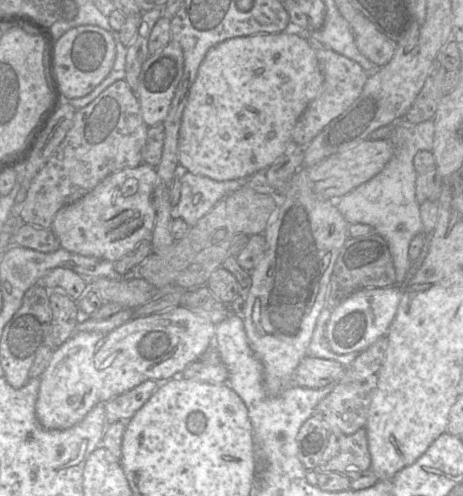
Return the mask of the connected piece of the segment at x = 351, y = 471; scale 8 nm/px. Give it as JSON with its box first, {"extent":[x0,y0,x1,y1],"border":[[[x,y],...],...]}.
{"extent":[318,428,371,479],"border":[[[361,428],[350,435],[331,431],[318,470],[338,472],[350,479],[371,471],[366,429]]]}

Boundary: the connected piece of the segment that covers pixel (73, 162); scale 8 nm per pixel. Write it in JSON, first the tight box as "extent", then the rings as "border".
{"extent":[20,79,149,229],"border":[[[124,79],[114,82],[90,104],[78,109],[72,128],[44,167],[34,177],[28,189],[20,213],[24,223],[50,229],[55,214],[63,206],[81,199],[110,174],[142,164],[142,149],[146,143],[148,128],[149,126],[142,118],[139,101]]]}

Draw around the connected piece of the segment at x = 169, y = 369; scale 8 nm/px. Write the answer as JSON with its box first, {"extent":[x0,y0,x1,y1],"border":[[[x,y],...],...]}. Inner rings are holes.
{"extent":[36,306,216,430],"border":[[[183,306],[132,318],[114,330],[72,334],[53,353],[39,376],[36,418],[48,430],[68,429],[99,402],[106,402],[147,379],[167,381],[214,344],[216,324]]]}

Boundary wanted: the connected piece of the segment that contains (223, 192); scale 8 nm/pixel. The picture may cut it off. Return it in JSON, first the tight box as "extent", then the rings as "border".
{"extent":[172,170,248,226],"border":[[[181,170],[181,191],[177,206],[172,207],[172,217],[182,218],[189,226],[207,214],[223,197],[239,190],[248,178],[216,181]]]}

